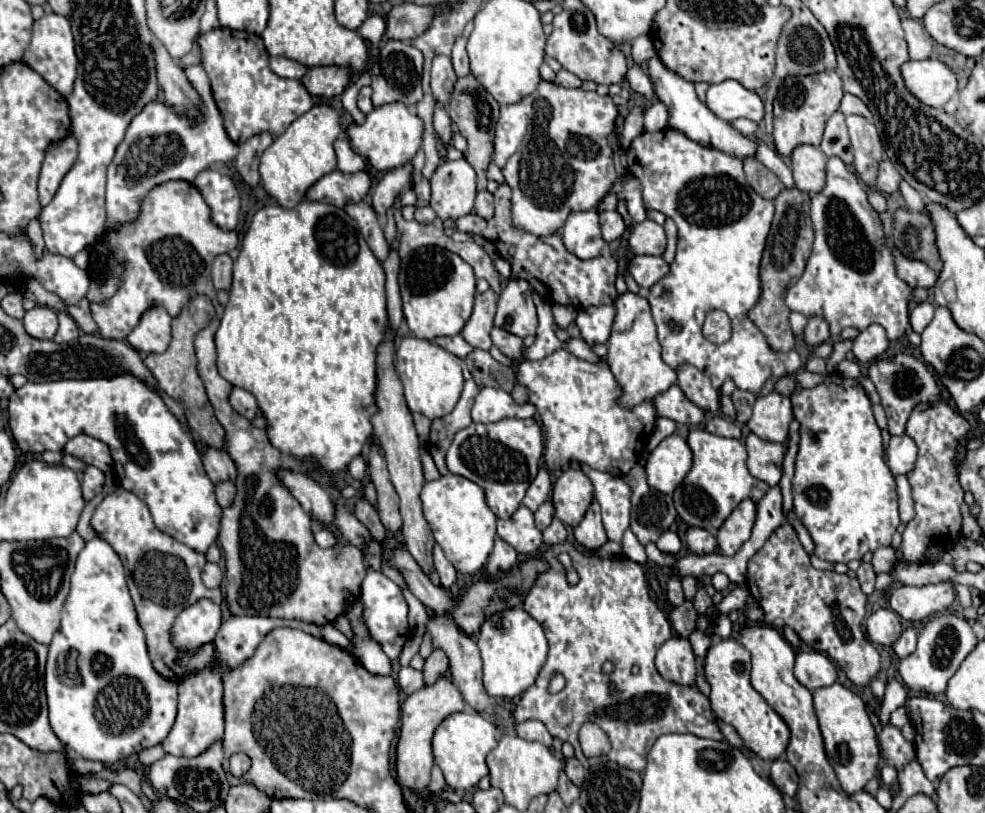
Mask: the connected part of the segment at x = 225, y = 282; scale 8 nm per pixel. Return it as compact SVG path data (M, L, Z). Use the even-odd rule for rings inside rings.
M220 254L212 264L212 282L216 290L230 290L232 284L232 258Z

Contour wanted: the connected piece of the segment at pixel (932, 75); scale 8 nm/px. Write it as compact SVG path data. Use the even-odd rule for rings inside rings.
M910 60L902 66L902 76L908 90L932 108L942 108L958 92L954 70L940 60Z

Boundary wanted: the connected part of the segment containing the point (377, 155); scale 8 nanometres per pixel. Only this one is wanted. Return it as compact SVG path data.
M384 104L380 108L374 108L368 116L366 122L360 124L352 124L348 130L348 140L352 144L352 148L364 156L376 170L394 170L398 166L404 166L406 162L410 162L416 152L422 146L422 134L424 134L424 124L422 120L410 112L410 108L406 104Z

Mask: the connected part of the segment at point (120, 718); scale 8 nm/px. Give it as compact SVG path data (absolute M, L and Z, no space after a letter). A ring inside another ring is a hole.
M94 536L92 540L86 542L86 546L82 548L80 556L78 556L78 562L76 562L76 570L72 574L72 586L70 586L70 594L64 602L64 608L62 608L62 626L60 630L54 634L54 640L50 642L48 646L48 662L46 662L46 698L48 698L48 708L50 708L50 726L54 730L54 734L60 738L60 742L70 750L74 752L76 756L82 756L86 760L98 760L106 766L112 766L116 762L122 762L126 760L130 754L134 752L140 752L144 748L152 748L156 744L160 744L174 720L176 720L176 700L178 700L178 692L176 692L176 682L174 680L168 680L164 676L160 676L160 672L154 670L150 658L148 658L148 650L146 650L146 638L144 638L144 632L138 624L138 618L136 618L136 610L134 610L134 604L132 604L132 598L130 598L130 592L128 592L128 586L126 586L126 576L124 576L124 566L120 562L120 558L116 556L116 552L112 550L112 546Z

